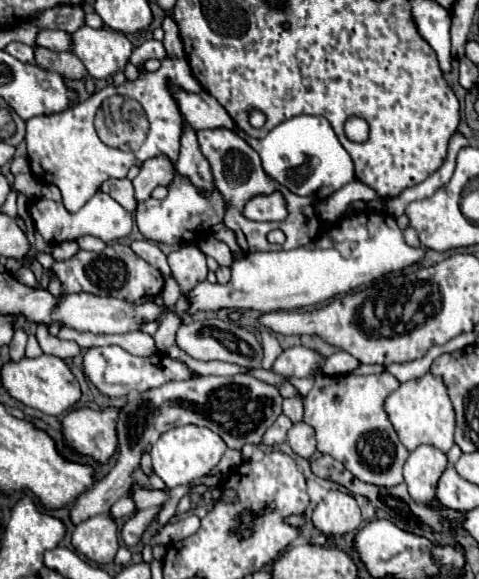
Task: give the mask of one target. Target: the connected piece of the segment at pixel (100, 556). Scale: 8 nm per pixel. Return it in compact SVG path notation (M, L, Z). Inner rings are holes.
M108 513L82 521L72 533L72 545L94 563L110 563L118 551L116 521Z

